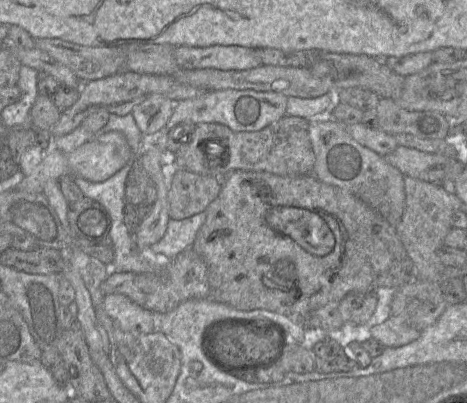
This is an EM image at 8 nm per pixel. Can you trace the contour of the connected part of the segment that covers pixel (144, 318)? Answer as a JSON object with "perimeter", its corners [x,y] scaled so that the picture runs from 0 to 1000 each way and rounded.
{"perimeter":[[[227,732],[221,762],[268,824],[317,829],[332,821],[332,779],[289,754],[266,732]]]}

